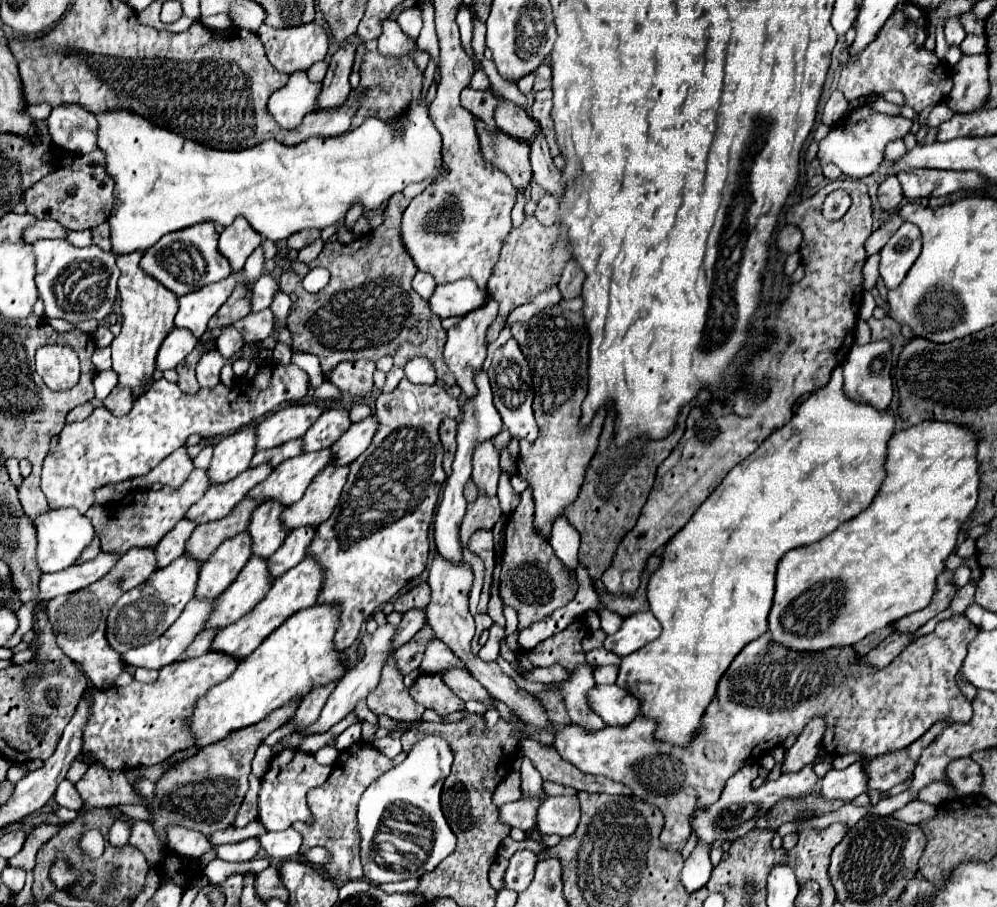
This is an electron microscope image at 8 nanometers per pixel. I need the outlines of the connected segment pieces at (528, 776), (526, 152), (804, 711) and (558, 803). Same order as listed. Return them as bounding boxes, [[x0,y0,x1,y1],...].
[[520,755,546,797],[476,119,532,189],[554,615,978,833],[538,797,578,837]]

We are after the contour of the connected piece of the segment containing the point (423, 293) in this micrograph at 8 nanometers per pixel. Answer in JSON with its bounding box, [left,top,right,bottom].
[412,271,436,299]

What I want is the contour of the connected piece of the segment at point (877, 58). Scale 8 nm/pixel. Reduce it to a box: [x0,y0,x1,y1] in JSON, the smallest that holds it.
[838,11,952,113]

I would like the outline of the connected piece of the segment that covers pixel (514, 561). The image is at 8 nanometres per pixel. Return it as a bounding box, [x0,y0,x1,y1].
[500,489,578,627]

